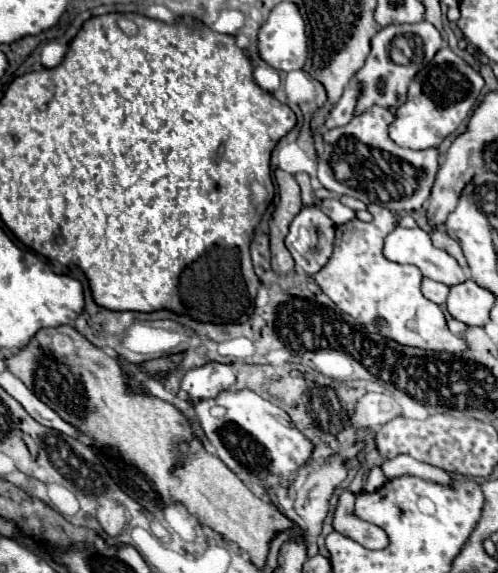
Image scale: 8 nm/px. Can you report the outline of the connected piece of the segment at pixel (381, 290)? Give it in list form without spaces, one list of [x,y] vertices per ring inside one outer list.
[[[371,203],[367,209],[373,213],[371,223],[353,219],[337,227],[335,251],[327,265],[313,275],[317,285],[341,311],[351,315],[371,333],[379,333],[397,341],[399,345],[419,347],[425,351],[467,351],[467,341],[449,331],[441,307],[423,297],[423,273],[415,265],[399,265],[383,255],[385,237],[397,227],[395,213],[375,203]]]

